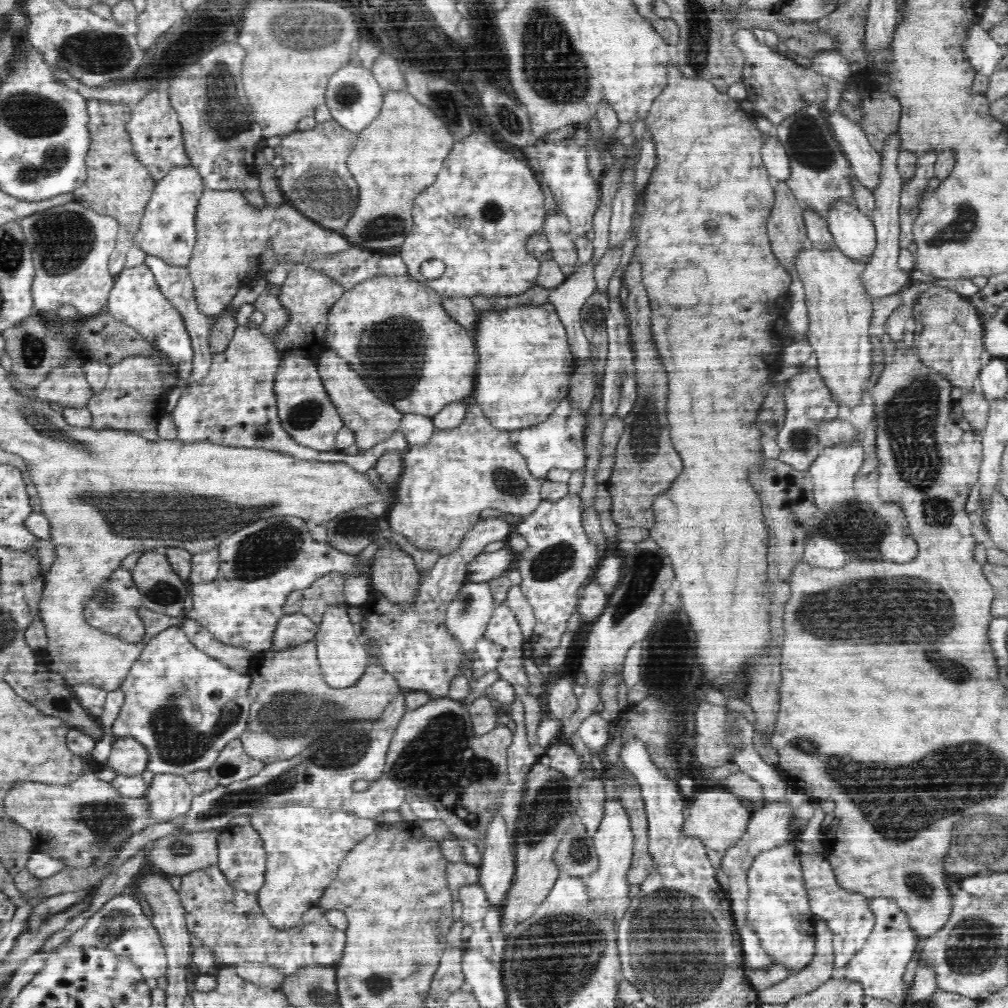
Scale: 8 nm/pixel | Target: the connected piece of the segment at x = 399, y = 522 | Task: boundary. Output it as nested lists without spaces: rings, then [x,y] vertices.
[[[468,401],[464,420],[458,428],[435,428],[428,442],[422,446],[409,446],[408,454],[404,456],[404,472],[395,485],[395,504],[388,512],[390,530],[405,536],[421,550],[437,550],[441,557],[450,555],[479,521],[478,515],[482,510],[496,508],[504,514],[521,518],[532,514],[543,500],[540,492],[543,481],[531,475],[526,459],[510,441],[510,432],[494,428],[486,420],[480,405]]]

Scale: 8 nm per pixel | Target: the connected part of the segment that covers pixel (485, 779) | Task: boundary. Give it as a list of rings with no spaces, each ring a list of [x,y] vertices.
[[[450,698],[432,699],[416,710],[406,711],[401,718],[387,750],[385,772],[388,778],[403,786],[409,795],[429,800],[438,813],[438,819],[449,827],[451,835],[472,844],[485,842],[490,818],[500,808],[501,796],[508,784],[508,748],[514,733],[500,725],[480,738],[475,737],[468,701],[460,703]]]

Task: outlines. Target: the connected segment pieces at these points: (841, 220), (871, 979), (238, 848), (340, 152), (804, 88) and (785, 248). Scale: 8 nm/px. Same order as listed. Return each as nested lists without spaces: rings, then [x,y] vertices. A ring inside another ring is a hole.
[[[836,200],[830,206],[827,222],[838,250],[854,263],[868,265],[877,248],[872,218],[866,217],[856,204]]]
[[[882,896],[871,898],[869,909],[875,916],[875,926],[865,945],[844,966],[847,969],[844,980],[859,982],[865,995],[886,999],[900,1006],[907,1000],[908,995],[909,986],[903,980],[906,965],[916,958],[921,940],[911,928],[908,916],[898,908],[894,899]]]
[[[229,825],[223,829],[218,836],[218,854],[217,865],[228,878],[230,886],[237,887],[238,890],[256,893],[264,884],[267,854],[260,834],[252,825]]]
[[[332,118],[317,123],[312,130],[296,130],[282,136],[280,156],[284,158],[284,174],[280,184],[281,190],[290,192],[282,196],[288,198],[289,204],[305,218],[328,231],[340,232],[345,228],[350,210],[354,210],[354,202],[358,202],[358,184],[346,168],[346,160],[356,140],[358,134]]]
[[[750,29],[736,30],[733,42],[744,53],[742,81],[747,87],[747,99],[754,104],[757,116],[766,117],[772,124],[779,125],[794,112],[802,110],[804,106],[815,104],[824,109],[828,89],[822,81],[822,74],[808,67],[802,67],[782,53],[762,44]]]
[[[772,177],[770,182],[776,194],[776,204],[768,220],[768,238],[778,262],[782,262],[786,270],[792,270],[790,266],[797,262],[799,252],[813,245],[803,222],[803,206],[796,200],[792,189],[786,182]]]

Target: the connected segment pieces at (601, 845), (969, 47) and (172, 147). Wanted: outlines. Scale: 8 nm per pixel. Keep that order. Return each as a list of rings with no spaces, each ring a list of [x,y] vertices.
[[[618,799],[607,800],[604,804],[604,818],[593,837],[595,851],[598,855],[598,870],[583,877],[586,883],[586,894],[590,895],[590,905],[596,906],[598,912],[616,912],[628,896],[628,872],[633,860],[634,836],[631,830],[630,817]]]
[[[980,24],[968,27],[968,38],[964,40],[962,47],[972,68],[984,76],[990,77],[998,69],[998,62],[1004,62],[1002,56],[1005,48],[994,42]]]
[[[150,90],[134,104],[130,112],[130,120],[126,122],[126,131],[132,139],[134,155],[140,159],[142,165],[146,166],[154,178],[154,182],[165,177],[176,165],[191,164],[184,150],[182,127],[177,112],[172,107],[169,94],[166,94],[166,91]]]

